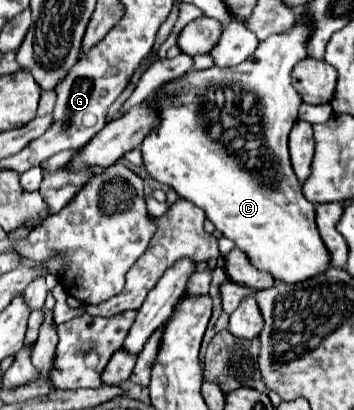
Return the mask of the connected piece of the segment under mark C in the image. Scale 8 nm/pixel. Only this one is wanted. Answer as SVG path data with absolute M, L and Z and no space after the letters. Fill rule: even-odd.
M297 18L295 26L285 34L269 36L257 46L251 58L235 68L209 68L201 72L187 72L175 82L157 90L157 94L173 92L173 102L161 106L161 124L141 144L145 170L159 182L171 186L181 198L203 208L215 228L243 250L249 262L279 282L305 282L329 270L329 252L325 250L315 226L315 206L303 196L287 150L287 136L297 120L301 98L291 84L291 68L307 56L305 42L309 26ZM205 92L219 92L221 100L209 100L205 106Z

